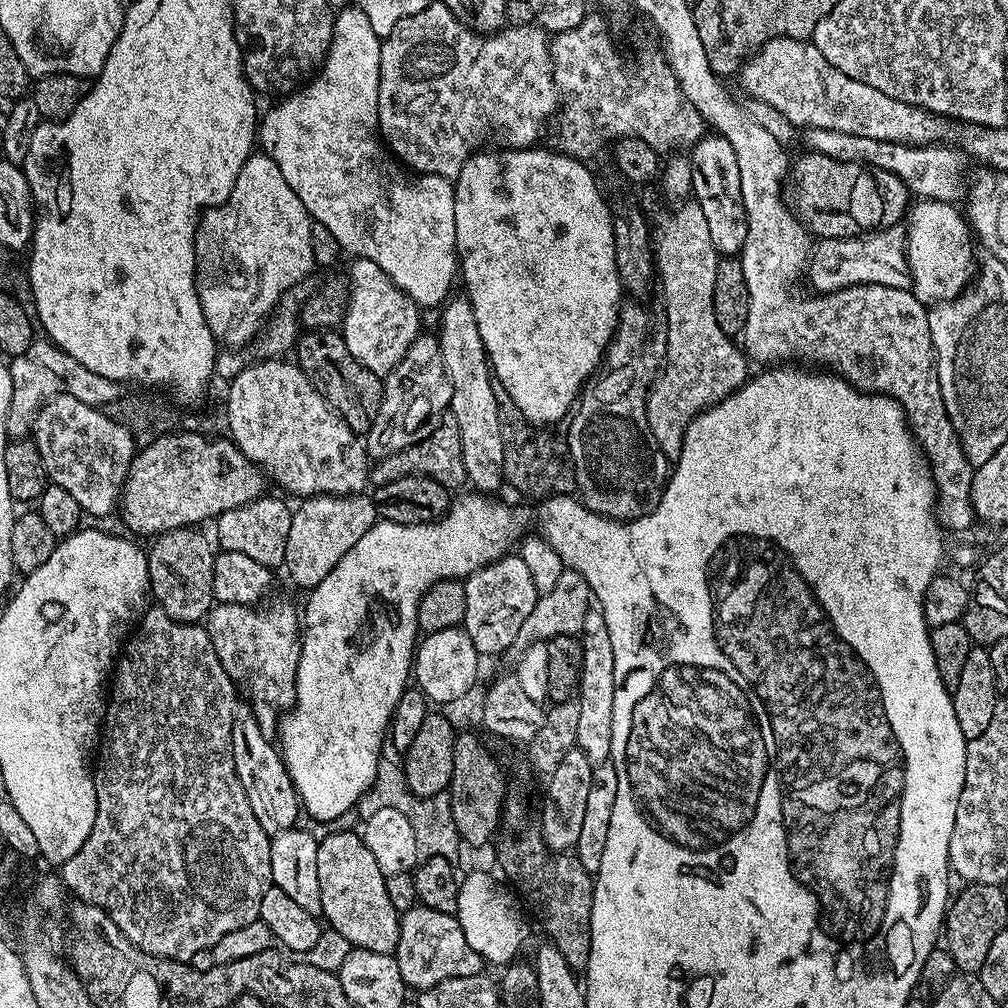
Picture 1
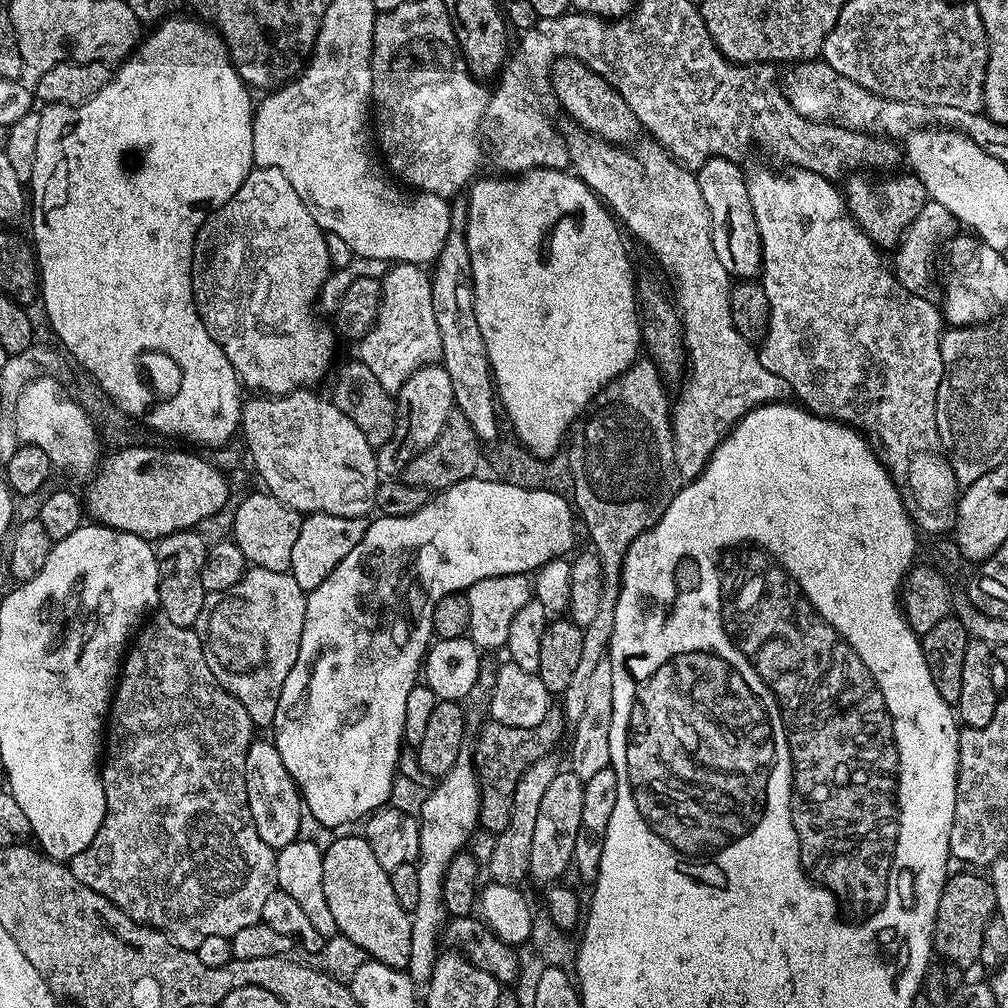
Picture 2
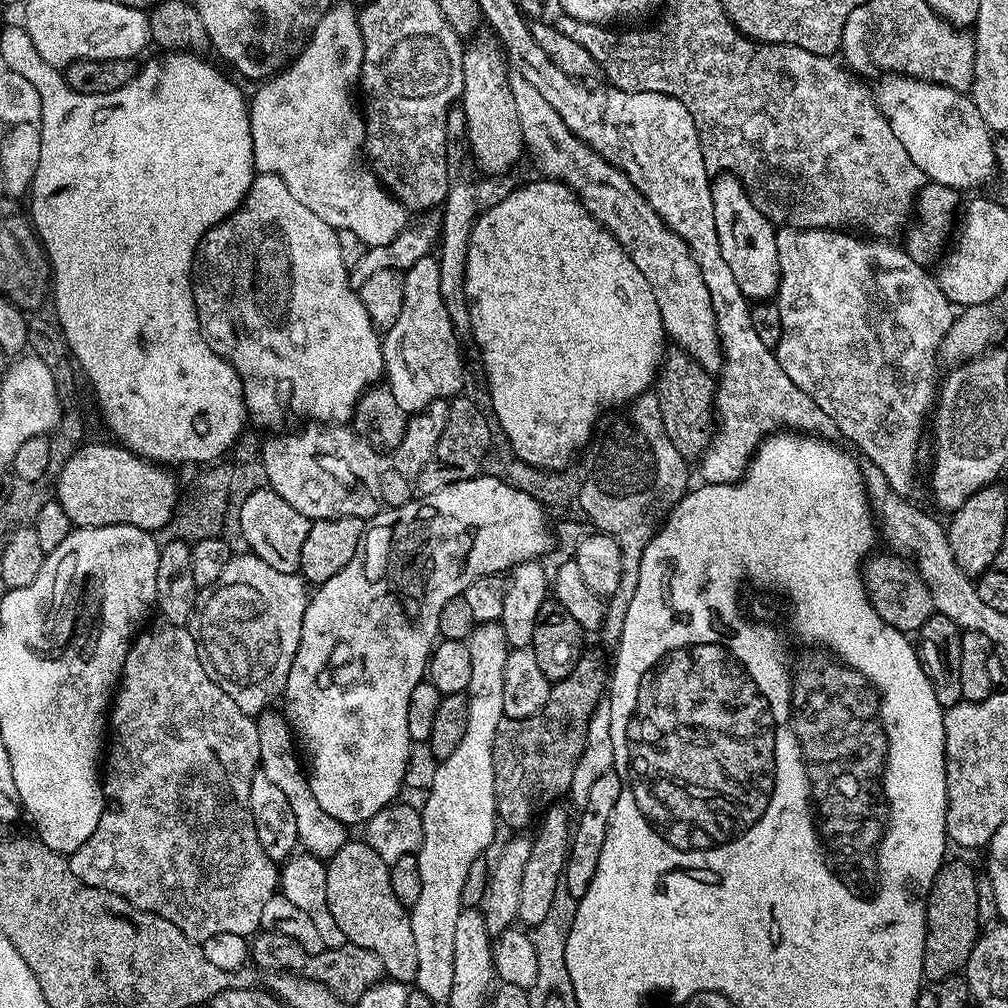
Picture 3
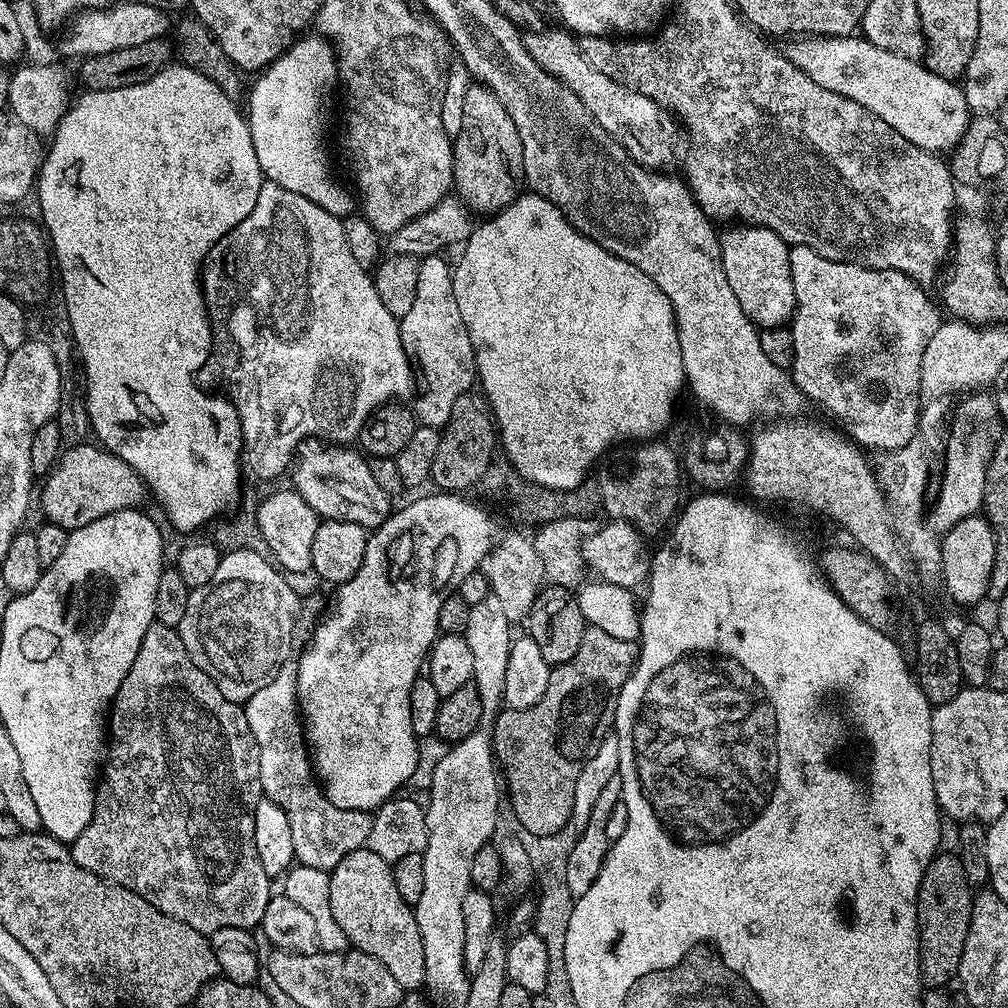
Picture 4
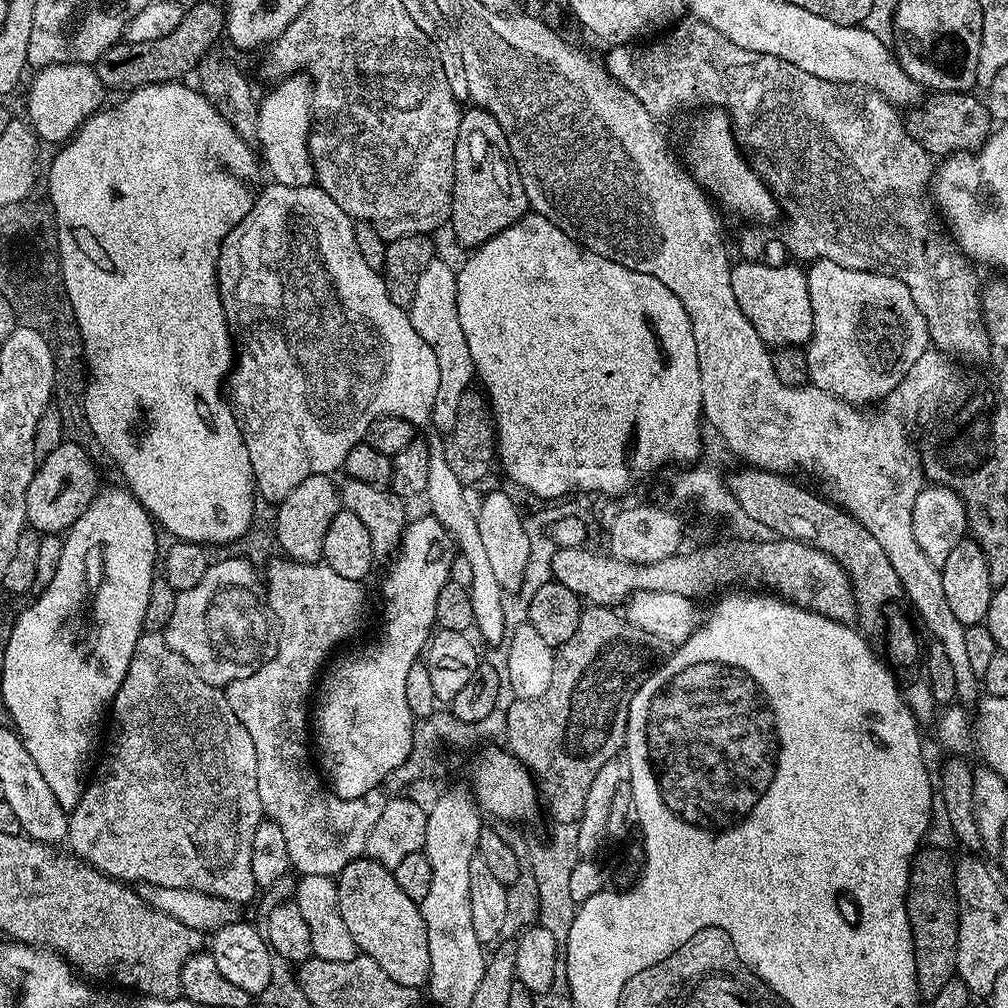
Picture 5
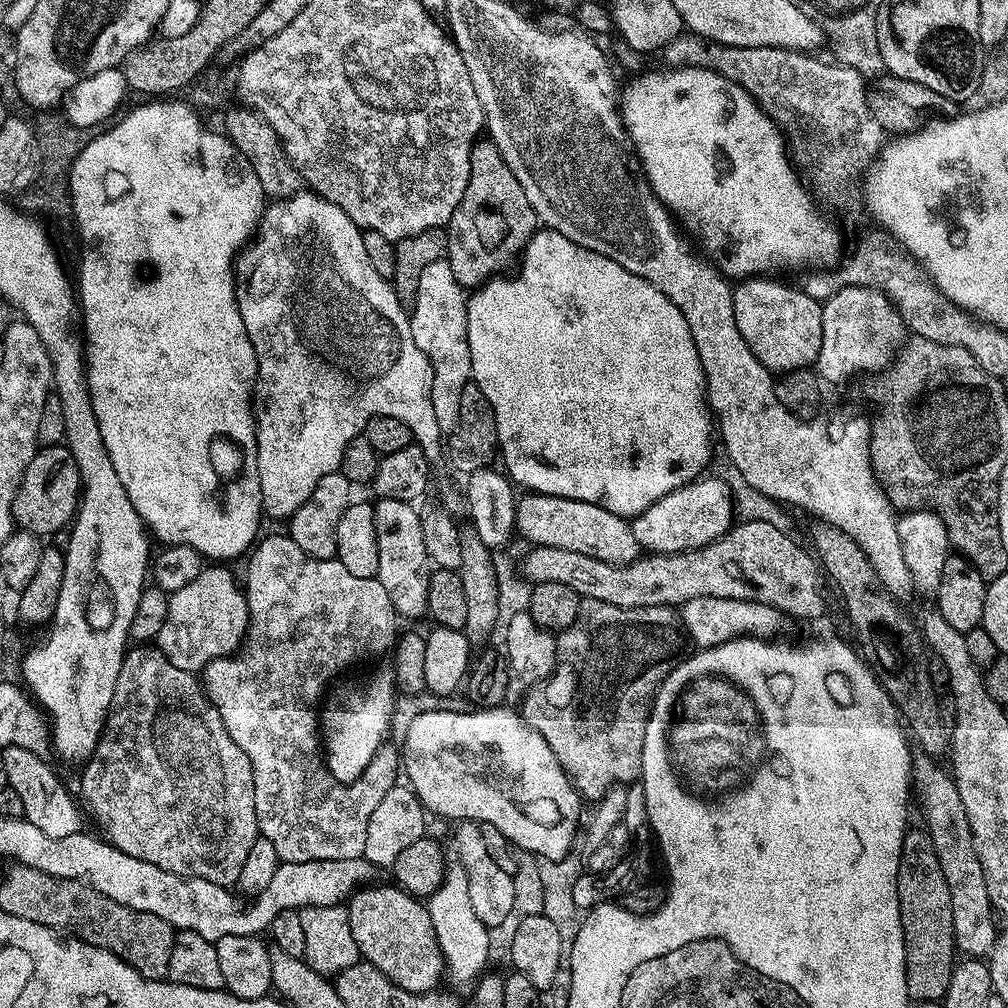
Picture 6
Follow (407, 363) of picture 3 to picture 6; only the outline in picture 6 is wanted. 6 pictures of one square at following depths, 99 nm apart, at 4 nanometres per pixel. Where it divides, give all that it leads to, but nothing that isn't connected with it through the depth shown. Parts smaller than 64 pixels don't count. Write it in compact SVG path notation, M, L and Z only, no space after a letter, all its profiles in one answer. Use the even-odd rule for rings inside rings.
M447 259L430 262L418 282L415 304L410 308L414 342L426 354L434 370L430 402L434 402L434 415L438 417L441 433L450 434L458 422L458 406L462 403L462 390L472 379L470 342L468 341L468 296L466 289L454 278Z

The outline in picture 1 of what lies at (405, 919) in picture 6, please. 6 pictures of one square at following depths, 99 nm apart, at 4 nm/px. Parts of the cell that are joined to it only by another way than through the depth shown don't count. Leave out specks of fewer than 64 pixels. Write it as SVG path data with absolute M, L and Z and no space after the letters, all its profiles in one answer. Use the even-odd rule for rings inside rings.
M332 832L318 843L318 890L322 890L322 916L331 931L342 934L353 948L374 950L374 954L395 953L400 933L401 913L394 910L390 897L386 895L386 878L374 862L374 854L366 846L363 835L352 832Z

